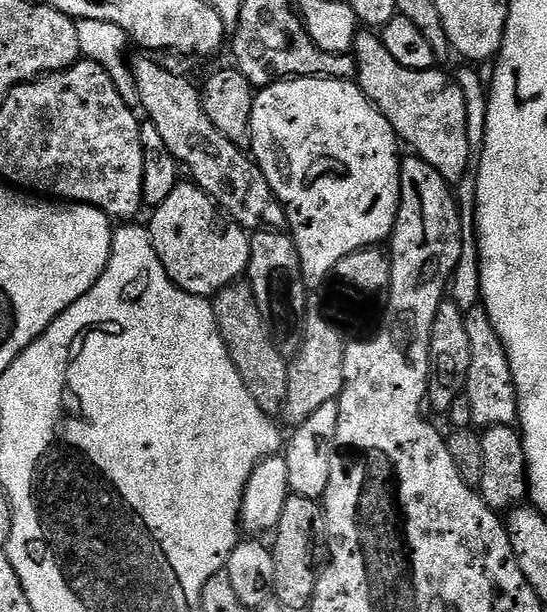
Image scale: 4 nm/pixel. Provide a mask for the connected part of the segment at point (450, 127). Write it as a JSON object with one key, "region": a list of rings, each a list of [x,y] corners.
{"region":[[[373,31],[358,32],[355,56],[356,84],[388,119],[398,138],[404,144],[406,141],[416,156],[431,163],[431,167],[435,167],[435,171],[439,171],[445,181],[458,183],[464,180],[470,172],[475,150],[468,141],[467,103],[454,78],[450,74],[448,77],[440,73],[437,67],[427,71],[411,71],[395,63],[387,47],[383,47],[380,36]]]}

